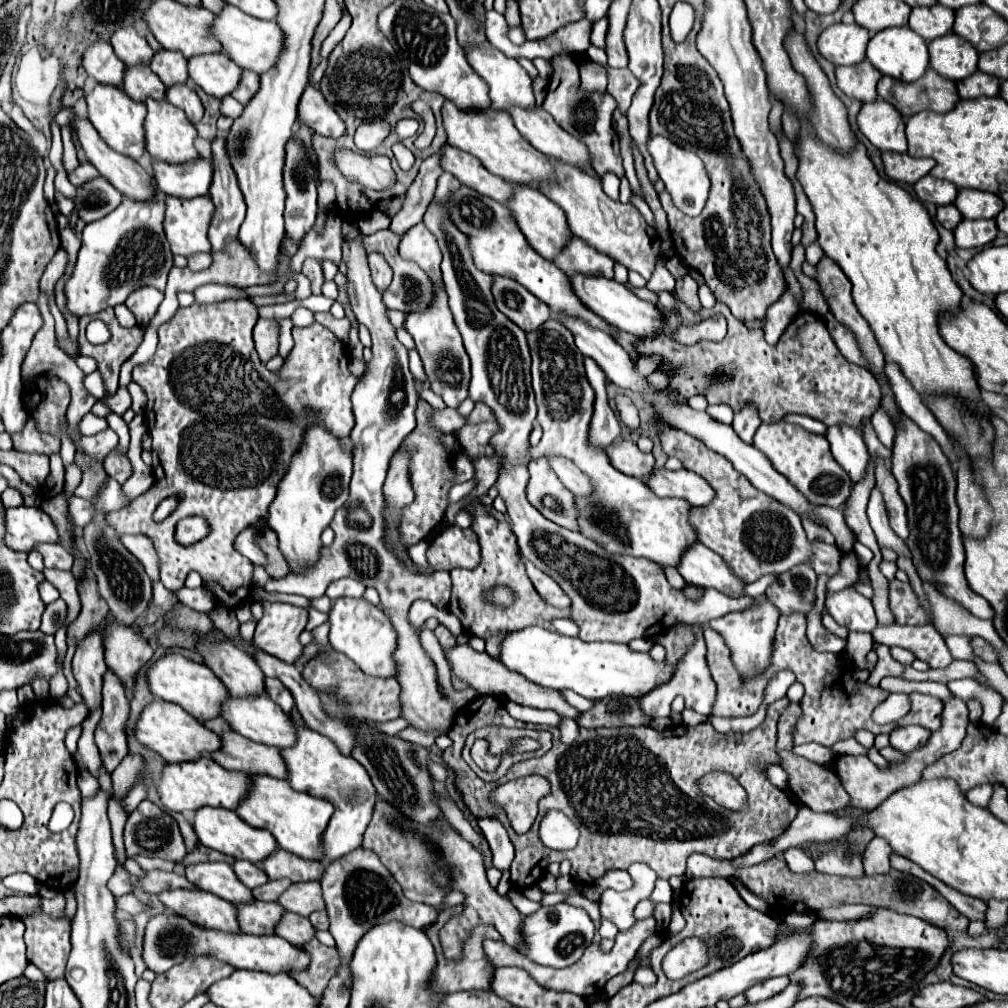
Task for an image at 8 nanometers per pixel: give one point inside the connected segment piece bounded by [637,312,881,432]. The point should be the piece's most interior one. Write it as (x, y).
(802, 374)

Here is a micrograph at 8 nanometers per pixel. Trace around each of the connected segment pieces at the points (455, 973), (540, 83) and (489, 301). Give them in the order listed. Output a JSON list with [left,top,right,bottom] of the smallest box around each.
[[425,906,501,992],[533,76,547,108],[423,172,537,462]]

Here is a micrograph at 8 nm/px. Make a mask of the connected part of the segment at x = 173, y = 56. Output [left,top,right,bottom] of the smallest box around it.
[151,50,187,88]

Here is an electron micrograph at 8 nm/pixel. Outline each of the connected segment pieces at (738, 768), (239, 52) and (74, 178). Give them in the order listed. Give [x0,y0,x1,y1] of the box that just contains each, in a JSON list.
[[443,696,799,888],[211,6,285,76],[67,162,99,186]]

